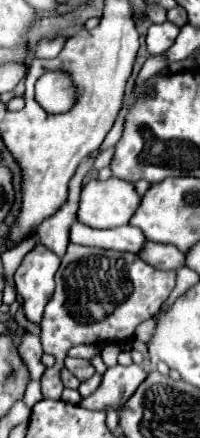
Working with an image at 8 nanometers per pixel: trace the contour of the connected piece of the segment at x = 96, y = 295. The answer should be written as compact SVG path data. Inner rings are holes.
M70 244L68 252L62 258L62 264L56 272L56 290L50 302L46 304L44 318L40 322L42 326L42 346L46 354L52 354L56 358L56 364L52 368L46 368L42 376L42 394L44 398L58 400L62 396L62 382L60 382L60 370L64 368L66 352L72 346L78 344L104 344L104 342L120 342L134 338L134 330L140 322L154 318L160 306L168 300L170 292L176 286L176 272L174 270L158 270L144 262L140 256L130 256L128 252L116 252L116 250L102 250L102 248L88 248Z

